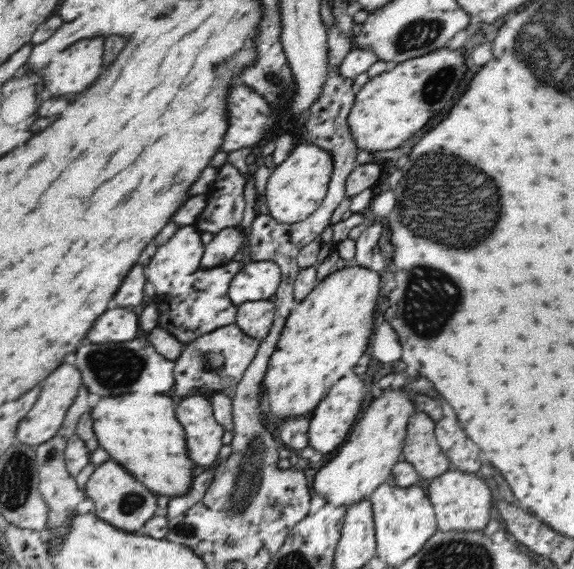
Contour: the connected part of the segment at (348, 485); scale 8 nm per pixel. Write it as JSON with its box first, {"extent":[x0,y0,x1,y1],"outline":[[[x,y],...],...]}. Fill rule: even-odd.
{"extent":[314,386,417,507],"outline":[[[404,386],[383,391],[354,424],[348,439],[336,449],[336,455],[318,470],[314,491],[325,499],[326,504],[348,507],[361,499],[370,498],[374,490],[387,484],[391,469],[402,459],[408,420],[417,413],[408,395],[411,393],[406,392]]]}

